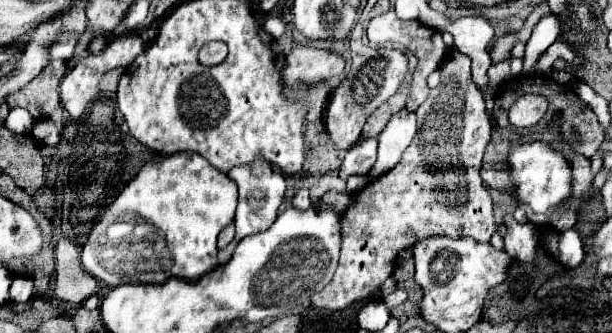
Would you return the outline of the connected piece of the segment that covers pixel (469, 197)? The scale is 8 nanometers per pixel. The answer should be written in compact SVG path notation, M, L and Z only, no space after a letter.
M454 49L452 59L440 69L440 73L442 83L430 91L430 97L416 111L418 131L410 147L404 151L400 163L380 179L368 183L362 191L358 191L352 199L352 205L342 215L340 261L332 281L322 291L312 295L312 303L316 307L340 311L354 301L370 297L392 275L396 255L418 243L418 233L422 233L422 239L430 235L448 235L448 237L474 237L476 241L486 243L496 231L496 221L492 215L492 199L480 177L482 155L490 141L492 123L490 115L486 113L488 109L484 97L472 81L470 57Z

